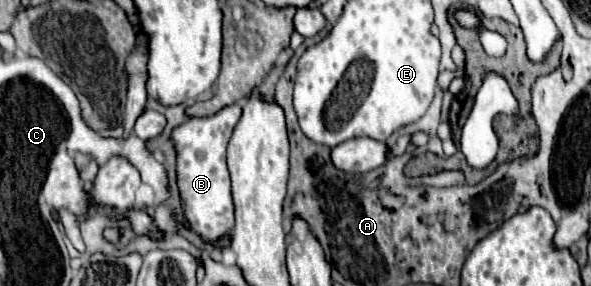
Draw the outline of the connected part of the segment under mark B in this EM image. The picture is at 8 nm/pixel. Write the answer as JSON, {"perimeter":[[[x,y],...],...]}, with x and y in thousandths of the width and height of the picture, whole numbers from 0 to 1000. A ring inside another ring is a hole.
{"perimeter":[[[404,350],[374,392],[350,413],[320,413],[313,434],[293,455],[293,490],[303,531],[299,552],[299,622],[303,664],[313,713],[313,755],[323,776],[323,797],[347,839],[371,839],[387,818],[398,790],[394,755],[394,692],[391,692],[391,629],[387,587],[381,566],[381,531],[394,448],[408,413],[408,378],[415,350]]]}

